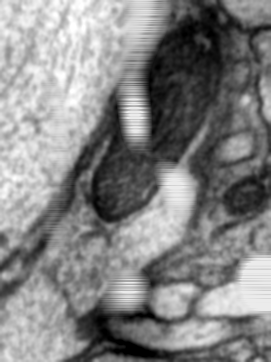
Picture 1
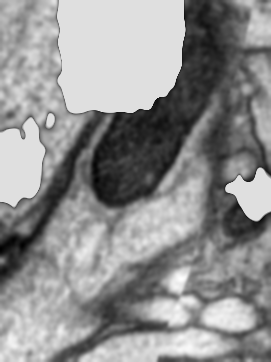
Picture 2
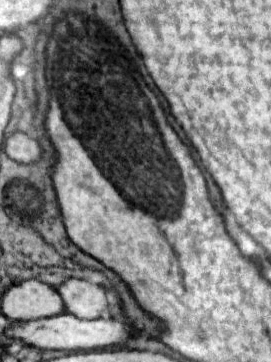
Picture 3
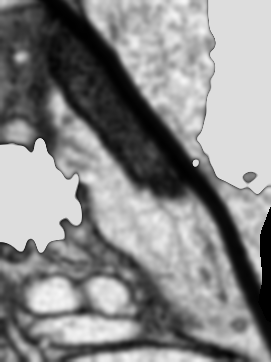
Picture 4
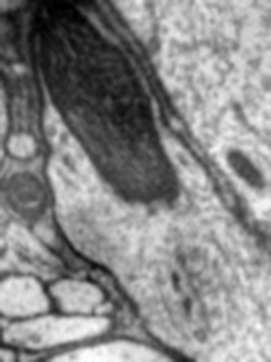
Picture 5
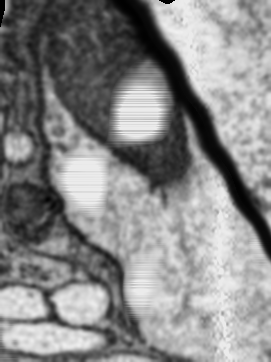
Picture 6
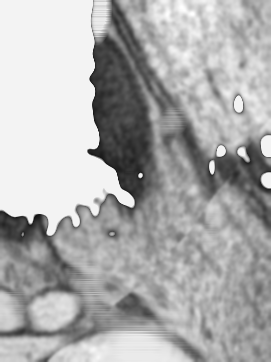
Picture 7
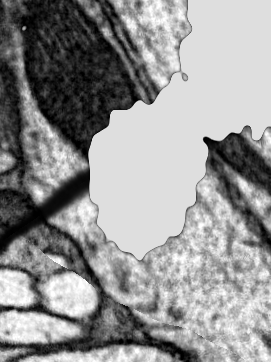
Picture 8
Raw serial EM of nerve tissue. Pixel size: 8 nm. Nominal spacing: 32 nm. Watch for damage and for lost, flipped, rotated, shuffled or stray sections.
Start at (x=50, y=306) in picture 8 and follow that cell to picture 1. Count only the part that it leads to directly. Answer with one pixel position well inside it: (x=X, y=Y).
(x=166, y=301)

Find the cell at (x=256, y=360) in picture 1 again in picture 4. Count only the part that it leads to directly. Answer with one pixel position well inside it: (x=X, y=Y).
(x=29, y=351)

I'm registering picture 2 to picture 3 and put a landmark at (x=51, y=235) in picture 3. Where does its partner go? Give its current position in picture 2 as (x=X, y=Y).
(x=216, y=255)

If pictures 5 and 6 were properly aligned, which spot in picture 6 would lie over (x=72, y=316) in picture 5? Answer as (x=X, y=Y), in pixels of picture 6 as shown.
(x=77, y=326)

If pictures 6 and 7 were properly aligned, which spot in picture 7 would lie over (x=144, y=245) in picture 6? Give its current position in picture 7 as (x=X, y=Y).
(x=120, y=265)

